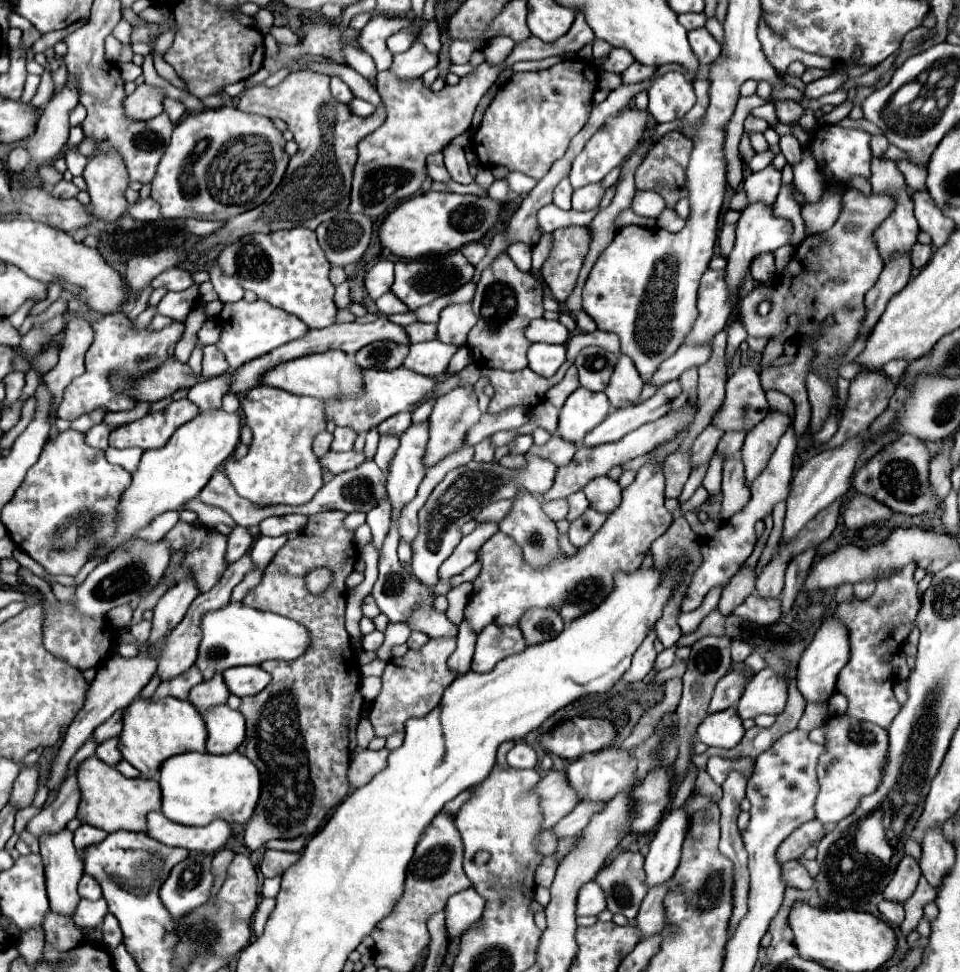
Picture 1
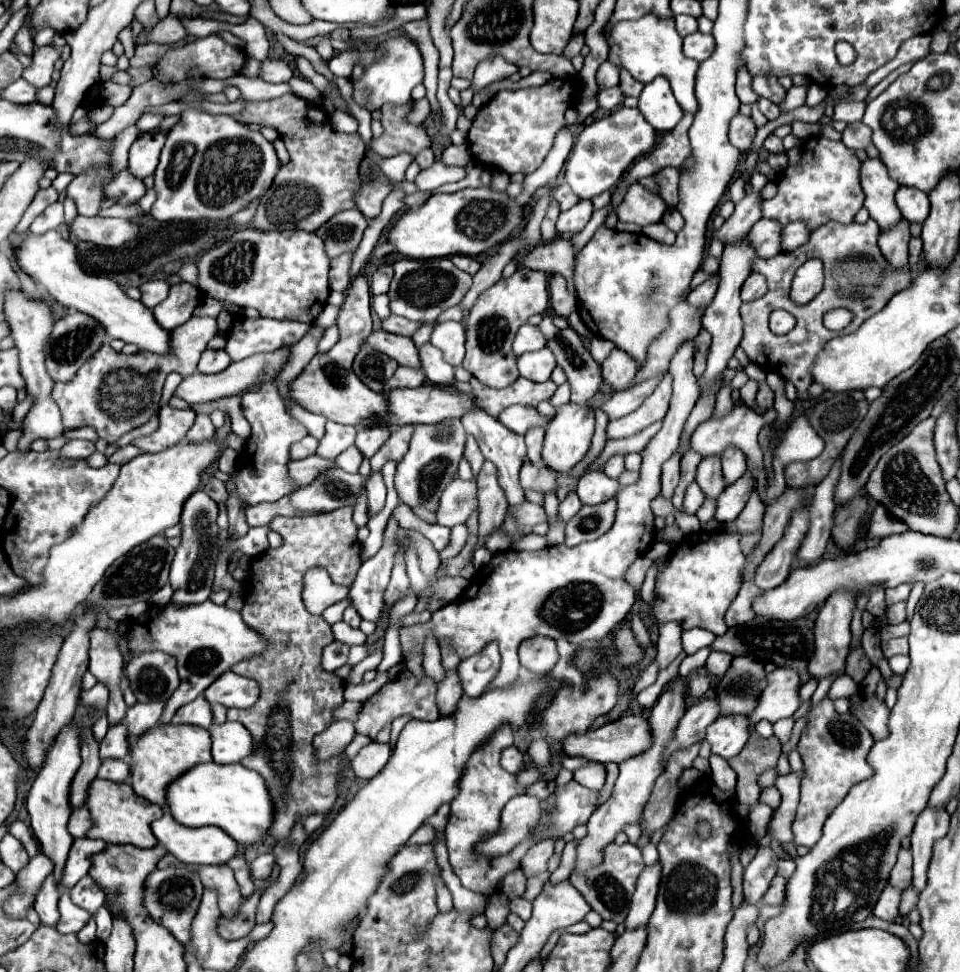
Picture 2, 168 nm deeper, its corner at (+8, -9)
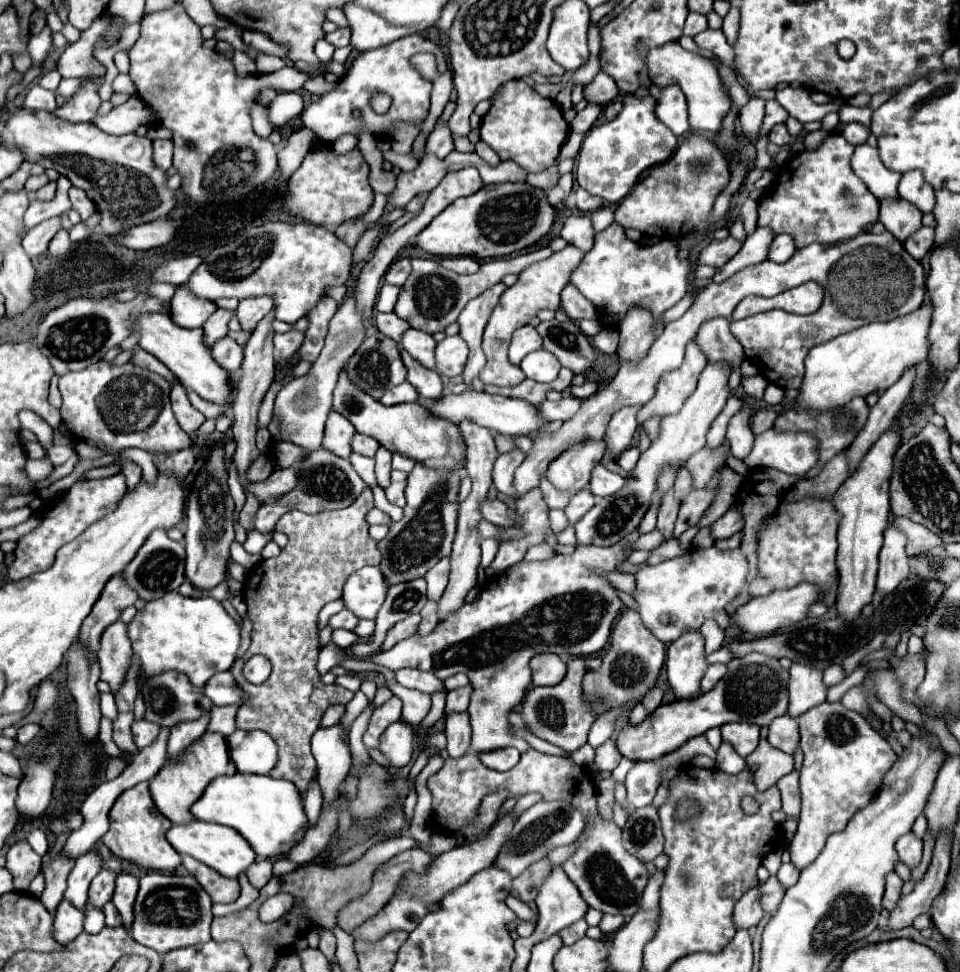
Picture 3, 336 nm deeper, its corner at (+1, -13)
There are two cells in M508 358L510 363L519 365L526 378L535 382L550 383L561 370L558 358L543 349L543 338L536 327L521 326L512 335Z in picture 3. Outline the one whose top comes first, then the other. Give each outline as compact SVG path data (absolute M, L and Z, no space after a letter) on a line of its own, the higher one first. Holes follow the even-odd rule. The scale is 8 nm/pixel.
M521 326L512 335L508 358L510 363L520 365L526 355L543 349L543 338L537 333L536 327Z
M545 349L536 350L536 352L526 355L519 366L526 378L541 383L552 382L561 370L558 358Z

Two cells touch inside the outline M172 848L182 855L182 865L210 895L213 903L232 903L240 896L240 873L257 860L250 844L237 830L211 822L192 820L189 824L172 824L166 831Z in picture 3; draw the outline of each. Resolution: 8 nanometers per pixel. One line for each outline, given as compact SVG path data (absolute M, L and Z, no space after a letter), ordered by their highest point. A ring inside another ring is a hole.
M196 819L189 824L172 824L166 831L166 838L178 854L192 856L228 878L238 878L240 873L245 873L248 867L257 860L256 854L246 839L237 830L223 824L201 822Z
M182 855L181 864L204 887L210 895L211 902L232 903L240 896L241 887L238 878L224 877L217 870L213 870L188 855Z

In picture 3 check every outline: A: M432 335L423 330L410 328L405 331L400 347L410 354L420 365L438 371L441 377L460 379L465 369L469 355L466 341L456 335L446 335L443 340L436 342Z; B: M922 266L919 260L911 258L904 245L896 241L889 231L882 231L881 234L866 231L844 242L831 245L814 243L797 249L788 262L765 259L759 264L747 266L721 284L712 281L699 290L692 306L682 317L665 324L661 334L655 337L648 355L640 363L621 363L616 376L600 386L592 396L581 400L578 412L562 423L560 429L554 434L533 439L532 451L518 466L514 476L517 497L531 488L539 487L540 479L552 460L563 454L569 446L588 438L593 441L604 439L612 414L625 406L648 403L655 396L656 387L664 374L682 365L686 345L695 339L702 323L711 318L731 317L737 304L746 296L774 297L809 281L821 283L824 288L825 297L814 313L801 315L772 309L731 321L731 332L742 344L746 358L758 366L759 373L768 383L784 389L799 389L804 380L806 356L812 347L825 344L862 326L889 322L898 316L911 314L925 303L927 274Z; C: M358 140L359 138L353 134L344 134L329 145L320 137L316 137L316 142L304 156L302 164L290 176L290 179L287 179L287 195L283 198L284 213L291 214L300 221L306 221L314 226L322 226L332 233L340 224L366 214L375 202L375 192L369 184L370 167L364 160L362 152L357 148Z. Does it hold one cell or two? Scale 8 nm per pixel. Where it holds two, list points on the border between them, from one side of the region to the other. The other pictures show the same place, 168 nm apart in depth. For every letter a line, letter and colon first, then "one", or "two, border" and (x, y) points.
A: two, border (437, 342), (434, 349), (434, 361), (437, 370)
B: one
C: two, border (331, 145), (340, 154), (356, 147)

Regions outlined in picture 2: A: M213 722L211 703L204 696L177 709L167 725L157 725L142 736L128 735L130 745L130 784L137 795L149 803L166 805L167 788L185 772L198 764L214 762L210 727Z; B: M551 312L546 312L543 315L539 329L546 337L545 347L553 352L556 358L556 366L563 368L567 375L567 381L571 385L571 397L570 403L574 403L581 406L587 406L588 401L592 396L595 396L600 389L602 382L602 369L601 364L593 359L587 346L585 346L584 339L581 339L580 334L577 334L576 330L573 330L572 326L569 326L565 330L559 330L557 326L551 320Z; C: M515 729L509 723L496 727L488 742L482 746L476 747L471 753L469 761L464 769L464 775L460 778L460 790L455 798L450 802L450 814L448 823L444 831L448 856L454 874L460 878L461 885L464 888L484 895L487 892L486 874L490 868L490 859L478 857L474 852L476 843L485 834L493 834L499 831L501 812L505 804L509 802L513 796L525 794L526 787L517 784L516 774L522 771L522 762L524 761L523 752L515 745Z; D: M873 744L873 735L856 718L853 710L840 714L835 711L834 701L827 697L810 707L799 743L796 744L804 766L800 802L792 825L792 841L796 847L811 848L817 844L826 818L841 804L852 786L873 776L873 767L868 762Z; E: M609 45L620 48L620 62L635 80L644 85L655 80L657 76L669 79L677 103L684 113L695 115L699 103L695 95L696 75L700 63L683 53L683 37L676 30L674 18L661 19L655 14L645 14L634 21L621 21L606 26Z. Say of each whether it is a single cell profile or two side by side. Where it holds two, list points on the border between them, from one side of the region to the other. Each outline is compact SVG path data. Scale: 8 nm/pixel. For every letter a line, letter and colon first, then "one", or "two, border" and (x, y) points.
A: two, border (170, 723), (190, 724), (209, 729)
B: one
C: two, border (513, 745), (508, 745), (500, 753), (498, 763), (506, 771), (515, 775)
D: one
E: one

